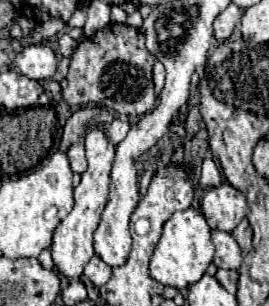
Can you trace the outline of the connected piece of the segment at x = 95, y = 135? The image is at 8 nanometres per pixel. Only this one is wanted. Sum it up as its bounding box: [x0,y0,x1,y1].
[53,127,115,277]

